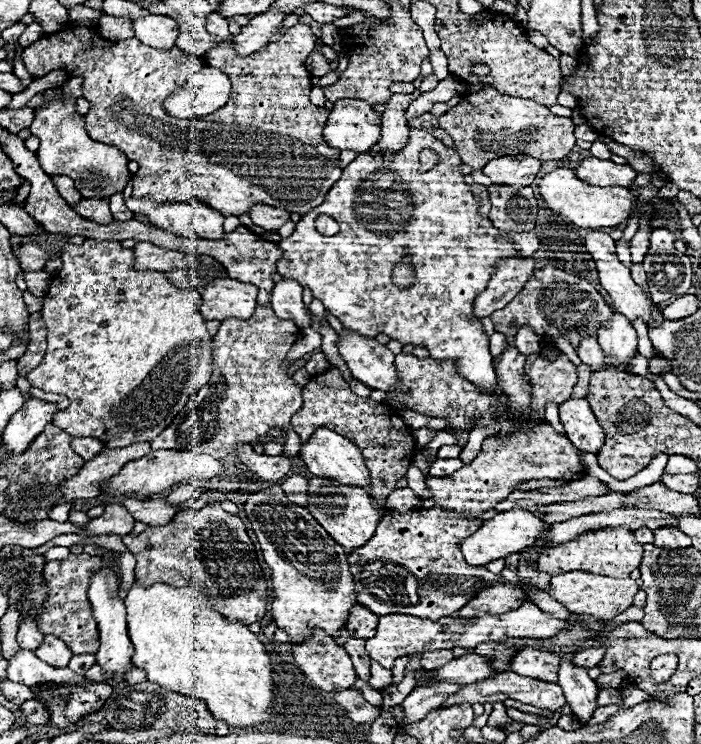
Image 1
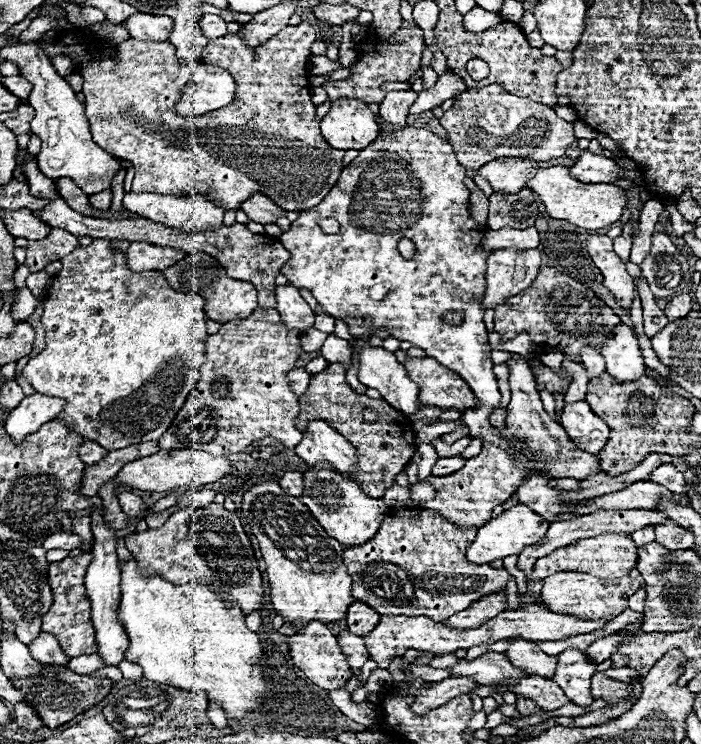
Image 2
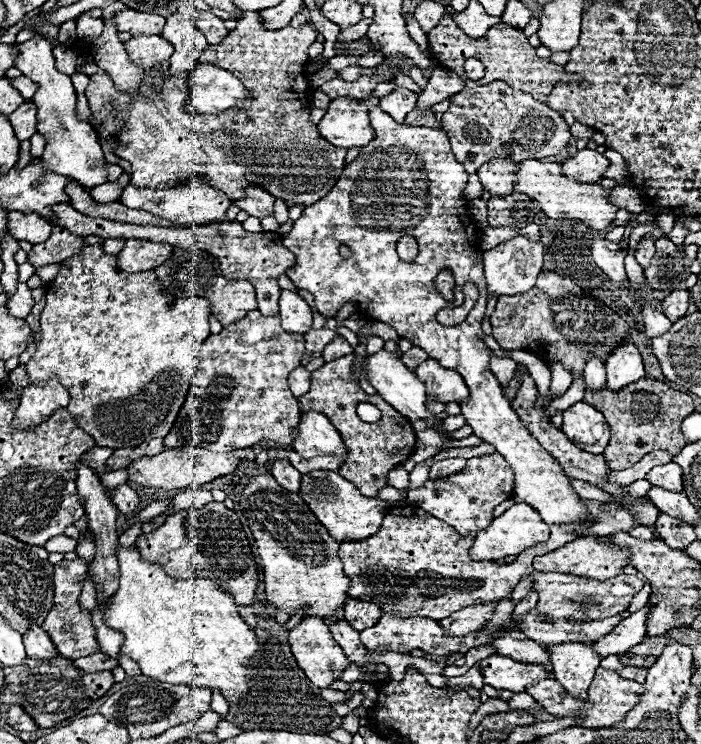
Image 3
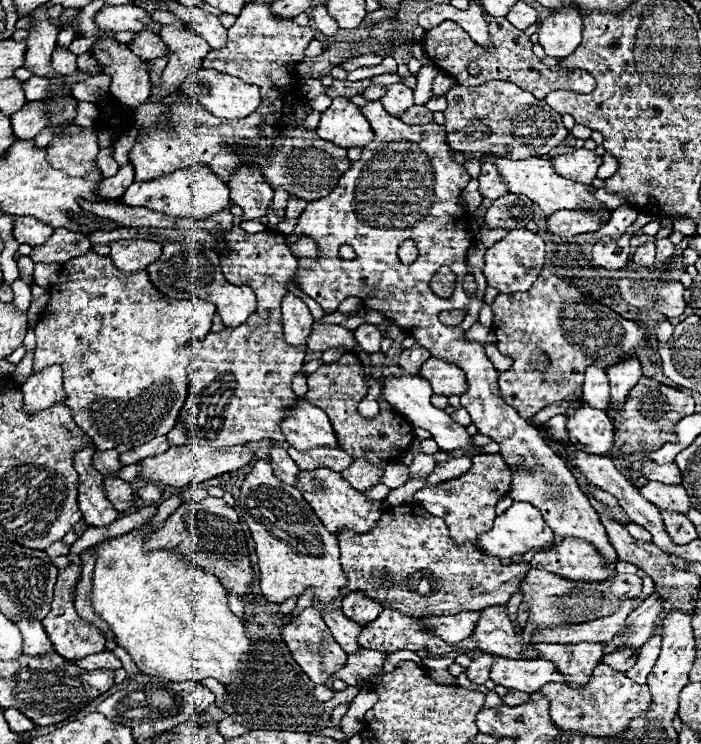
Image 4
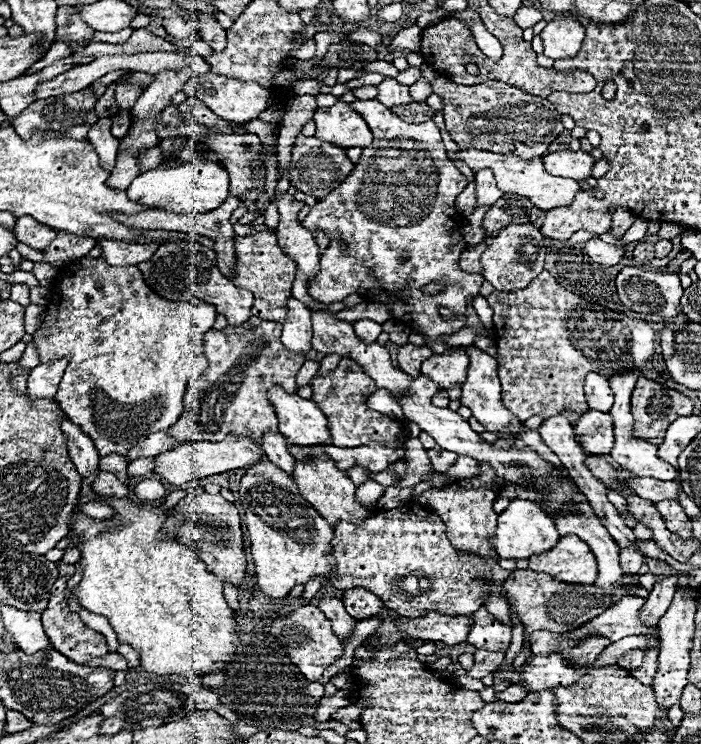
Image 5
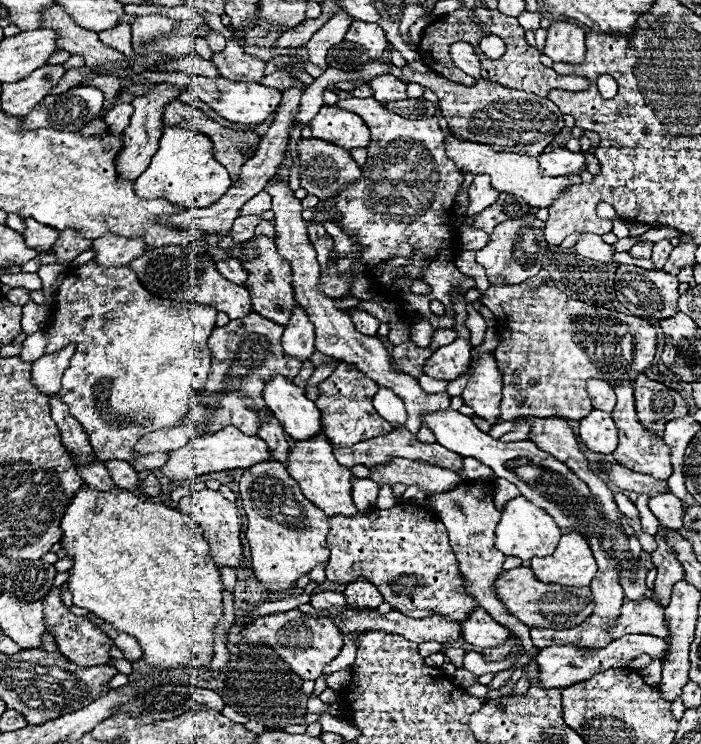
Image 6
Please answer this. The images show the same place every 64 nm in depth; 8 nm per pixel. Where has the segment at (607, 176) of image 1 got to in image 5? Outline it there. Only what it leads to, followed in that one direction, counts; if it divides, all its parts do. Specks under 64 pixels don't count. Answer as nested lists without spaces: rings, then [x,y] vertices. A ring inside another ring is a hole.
[[[560,150],[560,152],[550,152],[546,156],[542,156],[544,160],[544,168],[550,174],[558,174],[558,176],[566,176],[566,178],[576,178],[576,180],[584,180],[592,174],[592,166],[596,162],[596,158],[592,158],[588,152],[572,152],[572,150]]]

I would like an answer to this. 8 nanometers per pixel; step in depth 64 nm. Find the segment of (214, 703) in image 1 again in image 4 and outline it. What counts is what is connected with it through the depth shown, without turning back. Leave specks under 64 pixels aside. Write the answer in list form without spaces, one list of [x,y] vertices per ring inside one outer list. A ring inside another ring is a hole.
[[[142,524],[124,536],[92,546],[96,562],[92,572],[90,604],[94,612],[110,624],[112,632],[116,634],[116,644],[130,652],[144,674],[162,676],[172,682],[216,678],[224,684],[230,684],[236,670],[244,668],[242,662],[250,652],[250,638],[244,632],[244,622],[230,612],[226,590],[216,576],[206,574],[182,554],[170,550],[144,552],[144,542],[152,536],[152,532],[154,530],[150,524]]]

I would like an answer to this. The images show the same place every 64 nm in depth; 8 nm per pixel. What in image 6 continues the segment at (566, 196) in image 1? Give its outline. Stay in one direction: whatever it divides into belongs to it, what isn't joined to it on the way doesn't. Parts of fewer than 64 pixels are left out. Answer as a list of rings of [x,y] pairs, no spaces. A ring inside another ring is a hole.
[[[452,130],[446,132],[444,146],[446,146],[448,158],[454,162],[454,166],[458,170],[470,172],[472,176],[488,174],[492,180],[492,188],[496,188],[498,192],[508,192],[508,194],[520,196],[524,202],[528,202],[530,206],[536,206],[536,208],[548,208],[552,204],[552,200],[556,200],[564,188],[572,186],[572,182],[564,176],[542,176],[538,172],[538,162],[534,156],[524,156],[524,154],[514,154],[514,152],[496,152],[488,144],[462,140],[456,134],[452,134]]]

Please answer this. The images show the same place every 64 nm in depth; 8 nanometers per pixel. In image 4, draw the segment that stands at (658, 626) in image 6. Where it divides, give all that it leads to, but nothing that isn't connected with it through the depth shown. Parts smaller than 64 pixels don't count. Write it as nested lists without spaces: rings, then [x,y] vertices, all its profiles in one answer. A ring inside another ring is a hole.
[[[626,598],[620,602],[616,612],[612,612],[610,616],[592,620],[592,622],[584,622],[578,626],[536,630],[534,642],[536,640],[538,642],[540,640],[546,640],[546,642],[610,642],[612,638],[616,638],[618,634],[628,630],[626,618],[632,612],[632,608],[636,608],[636,602],[638,602],[636,598]]]

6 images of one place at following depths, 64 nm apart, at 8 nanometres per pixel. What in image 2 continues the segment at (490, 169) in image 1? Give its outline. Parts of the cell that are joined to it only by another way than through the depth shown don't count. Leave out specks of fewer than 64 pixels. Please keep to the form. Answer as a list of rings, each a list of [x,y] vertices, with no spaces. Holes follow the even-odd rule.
[[[496,158],[484,164],[478,174],[488,180],[498,194],[516,194],[524,188],[524,182],[532,176],[532,166],[538,162],[528,158]]]

